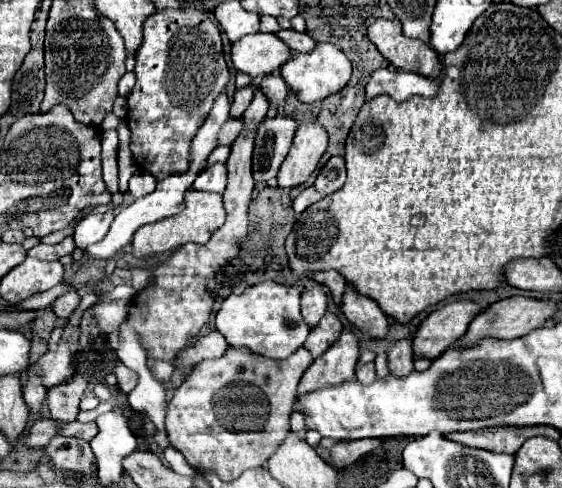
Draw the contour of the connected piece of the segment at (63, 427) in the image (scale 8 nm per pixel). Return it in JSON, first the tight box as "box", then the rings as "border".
{"box":[25,418,97,450],"border":[[[37,418],[33,422],[33,426],[29,428],[29,436],[27,436],[25,444],[33,450],[39,450],[39,448],[47,448],[49,440],[53,436],[71,436],[71,438],[91,440],[95,434],[97,434],[95,422],[81,424],[79,420],[59,422],[59,420],[53,420],[53,418]]]}

